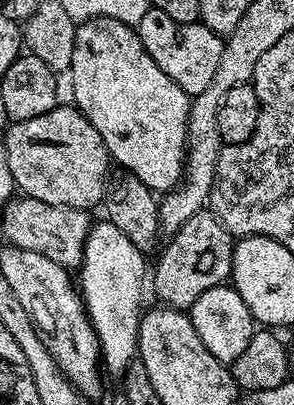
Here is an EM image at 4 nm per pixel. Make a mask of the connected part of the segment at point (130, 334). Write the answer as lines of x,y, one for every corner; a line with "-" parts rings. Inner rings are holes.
99,220
91,225
82,261
76,270
76,286
99,340
101,365
114,380
122,379
138,353
138,324
144,313
142,289
148,286
146,258
116,224

